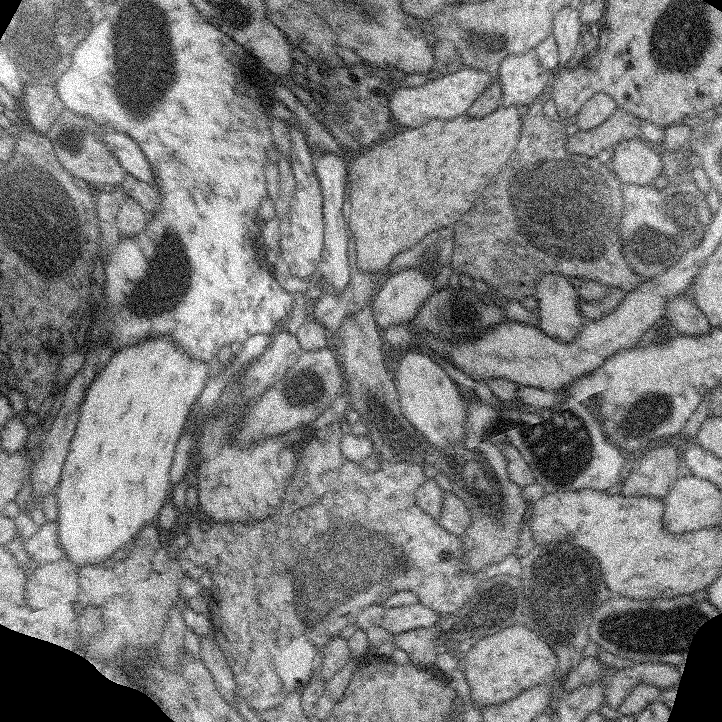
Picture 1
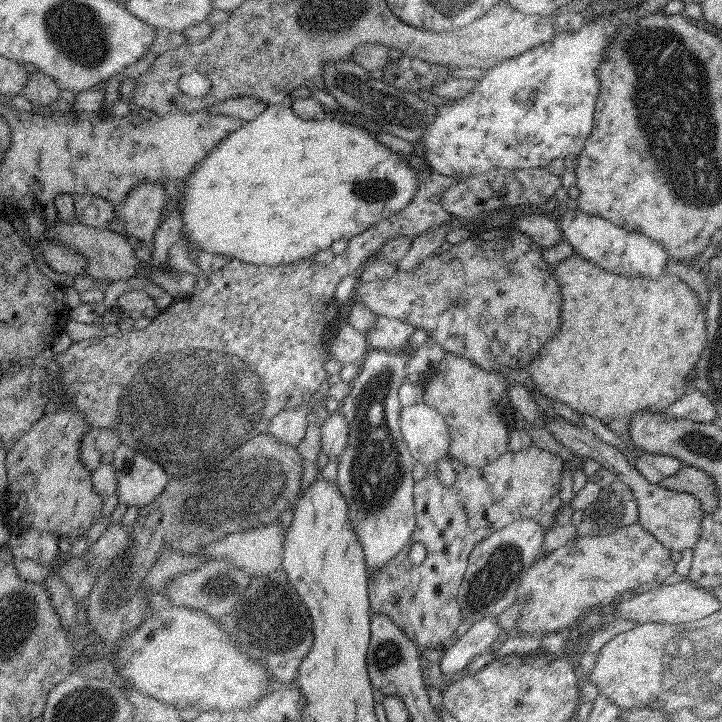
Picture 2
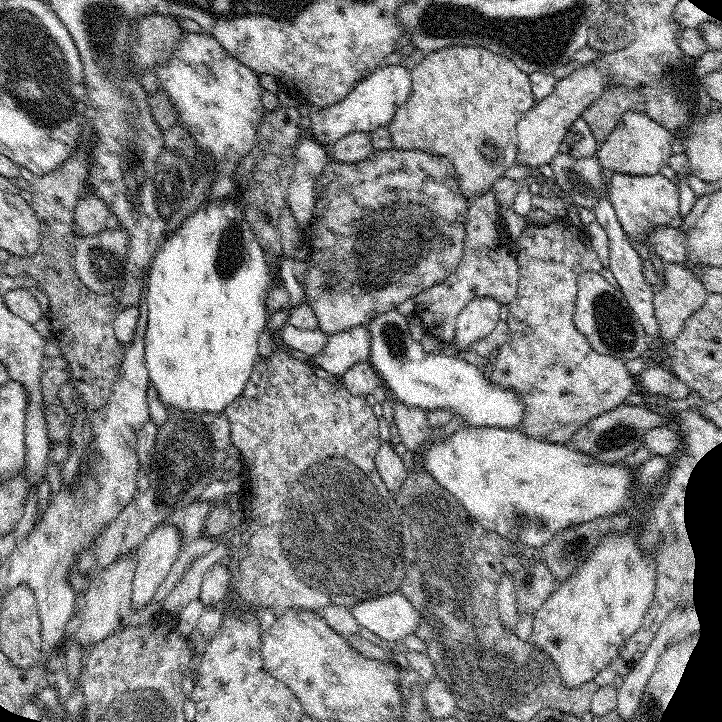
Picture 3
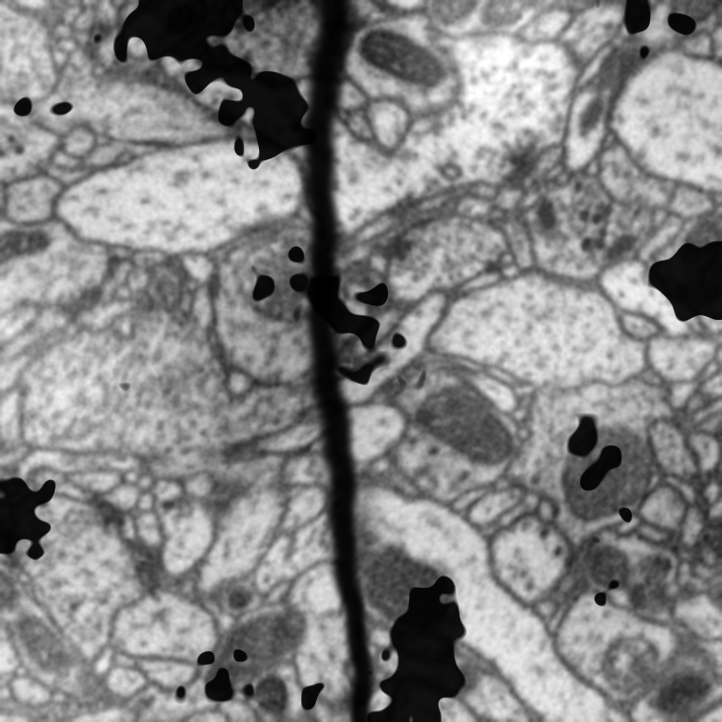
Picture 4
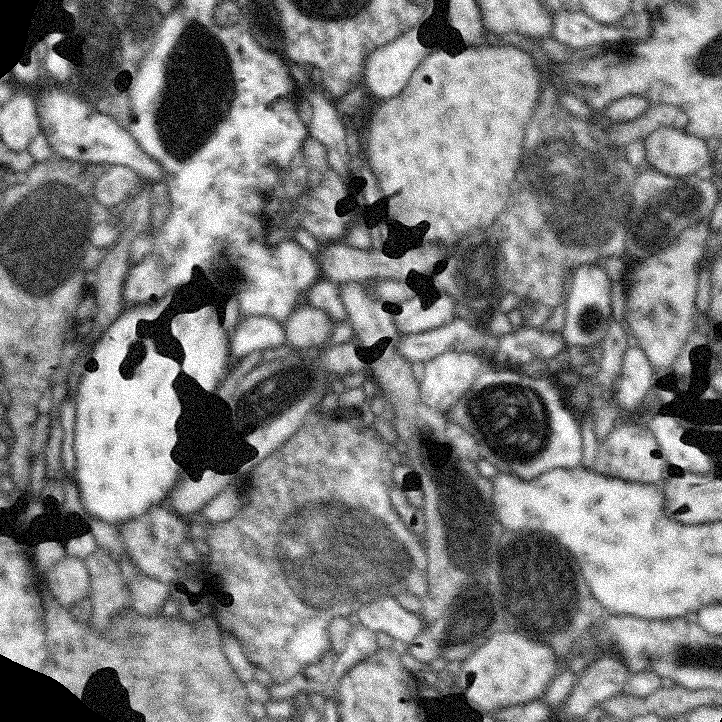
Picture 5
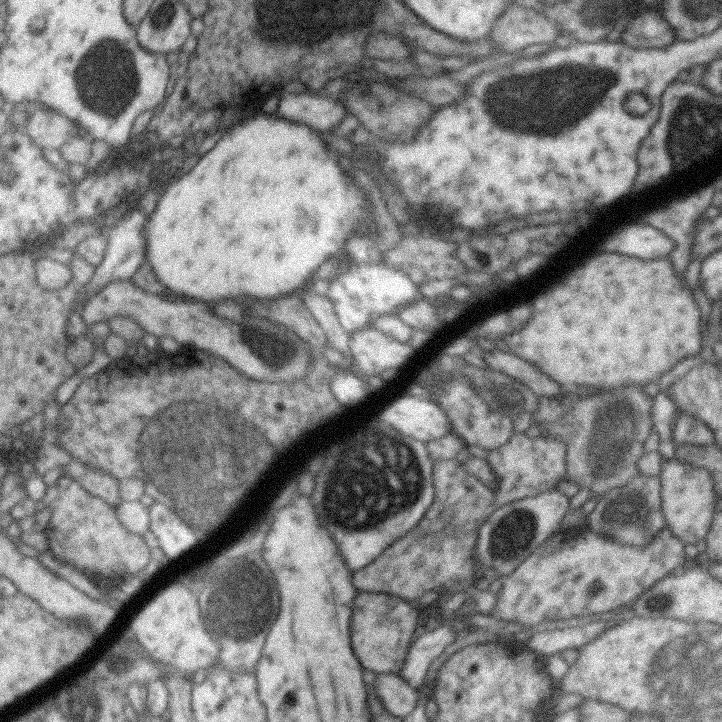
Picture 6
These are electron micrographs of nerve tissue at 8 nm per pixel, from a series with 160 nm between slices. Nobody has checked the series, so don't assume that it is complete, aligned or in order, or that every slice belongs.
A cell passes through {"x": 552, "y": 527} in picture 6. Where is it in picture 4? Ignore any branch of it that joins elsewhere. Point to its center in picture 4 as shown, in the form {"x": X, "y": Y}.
{"x": 484, "y": 512}

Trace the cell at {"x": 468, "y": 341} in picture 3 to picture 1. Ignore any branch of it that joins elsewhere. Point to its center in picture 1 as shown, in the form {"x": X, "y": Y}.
{"x": 430, "y": 400}

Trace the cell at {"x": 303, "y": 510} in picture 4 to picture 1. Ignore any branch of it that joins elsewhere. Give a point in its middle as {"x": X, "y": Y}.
{"x": 455, "y": 517}

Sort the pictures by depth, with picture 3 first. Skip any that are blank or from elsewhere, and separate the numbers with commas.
3, 2, 6, 5, 1, 4

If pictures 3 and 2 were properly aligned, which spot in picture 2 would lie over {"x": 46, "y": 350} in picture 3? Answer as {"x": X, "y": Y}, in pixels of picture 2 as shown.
{"x": 192, "y": 36}

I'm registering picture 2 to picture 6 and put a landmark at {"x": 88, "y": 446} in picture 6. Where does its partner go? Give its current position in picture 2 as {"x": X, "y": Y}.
{"x": 66, "y": 402}

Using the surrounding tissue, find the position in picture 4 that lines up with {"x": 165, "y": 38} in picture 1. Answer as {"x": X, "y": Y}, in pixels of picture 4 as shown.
{"x": 532, "y": 92}

